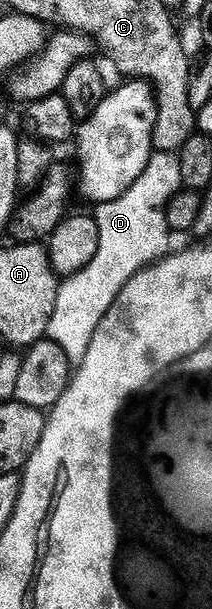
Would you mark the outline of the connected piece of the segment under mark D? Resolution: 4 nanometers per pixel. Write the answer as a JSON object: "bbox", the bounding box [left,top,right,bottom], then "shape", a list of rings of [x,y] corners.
{"bbox":[46,151,181,361],"shape":[[[157,151],[148,156],[147,163],[141,166],[141,177],[137,177],[125,193],[94,208],[97,253],[93,253],[93,261],[89,261],[89,265],[66,276],[57,289],[57,301],[53,305],[53,317],[49,317],[46,338],[61,345],[72,361],[85,357],[93,329],[97,329],[101,317],[105,317],[125,281],[129,281],[129,277],[136,275],[142,267],[168,254],[166,205],[181,187],[178,154]]]}

